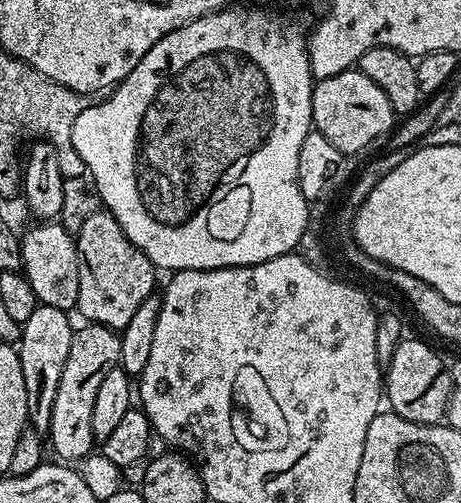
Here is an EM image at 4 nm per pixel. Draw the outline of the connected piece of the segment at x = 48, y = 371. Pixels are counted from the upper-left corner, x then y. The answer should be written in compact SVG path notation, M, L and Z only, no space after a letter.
M37 303L34 314L26 318L21 327L18 341L20 365L22 366L22 379L26 381L26 406L28 407L28 422L37 432L47 433L50 426L50 414L54 414L54 397L58 395L58 382L62 378L62 366L66 366L66 354L70 354L70 342L74 324L71 324L69 313L58 310L54 306Z

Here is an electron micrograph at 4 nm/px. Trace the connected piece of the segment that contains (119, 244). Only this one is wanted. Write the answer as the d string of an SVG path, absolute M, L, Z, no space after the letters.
M106 210L94 211L82 228L74 235L78 254L78 302L77 313L81 312L89 324L101 324L107 328L123 330L130 317L146 302L148 296L157 291L155 264L126 238L122 226Z

